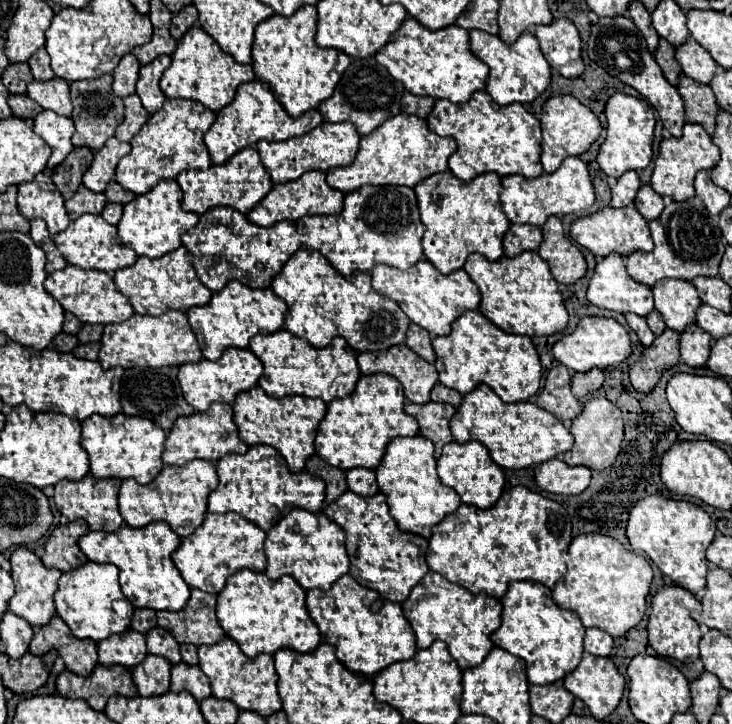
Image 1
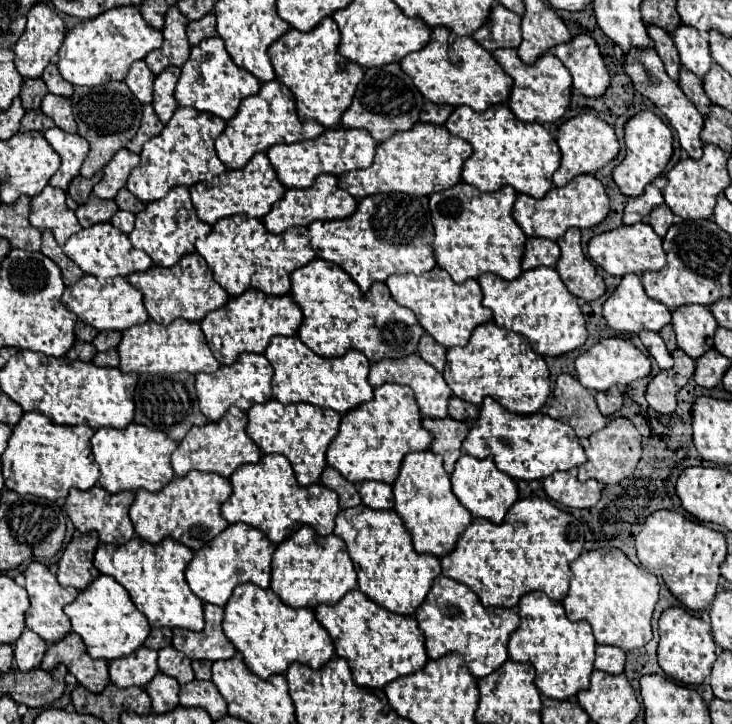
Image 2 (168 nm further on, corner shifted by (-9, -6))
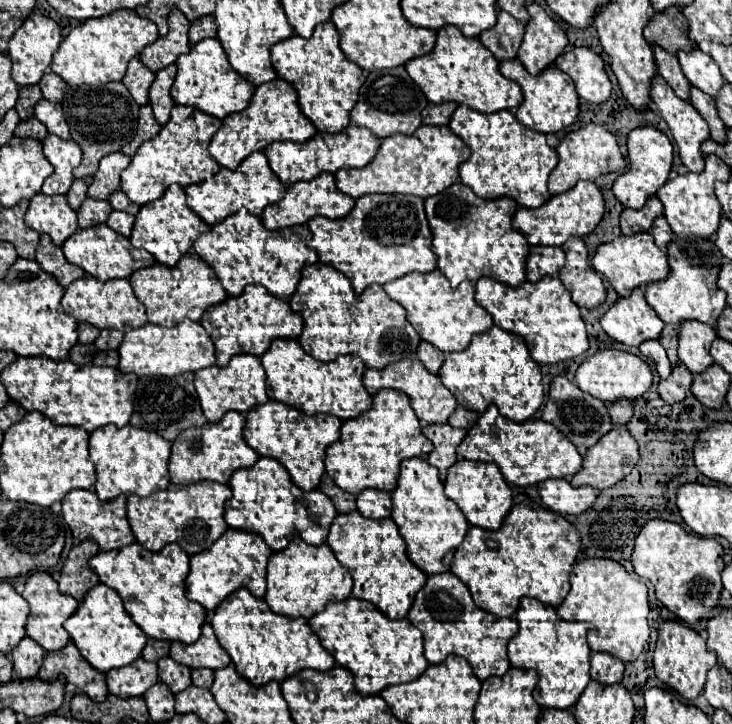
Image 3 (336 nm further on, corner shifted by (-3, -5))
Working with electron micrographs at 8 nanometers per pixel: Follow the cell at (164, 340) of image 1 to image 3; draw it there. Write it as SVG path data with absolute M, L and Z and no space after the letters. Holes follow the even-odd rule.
M184 319L176 327L158 327L158 325L144 325L140 329L128 331L120 349L120 371L142 375L160 375L160 377L176 377L188 371L198 371L204 367L216 365L214 343L206 329L190 319Z

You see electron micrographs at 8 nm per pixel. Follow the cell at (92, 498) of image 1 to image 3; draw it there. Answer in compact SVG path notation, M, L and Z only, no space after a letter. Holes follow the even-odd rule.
M72 491L62 501L62 517L68 523L72 535L80 541L84 539L96 539L102 551L114 551L122 549L130 543L134 543L134 533L130 529L130 523L126 519L126 497L120 495L112 501L100 501L94 491Z

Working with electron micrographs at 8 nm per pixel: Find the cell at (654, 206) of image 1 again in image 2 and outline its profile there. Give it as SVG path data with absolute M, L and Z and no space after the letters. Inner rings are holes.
M660 204L656 206L652 212L650 212L650 226L654 228L654 232L664 238L666 230L670 228L670 224L674 222L674 214L670 212L670 208L666 204Z

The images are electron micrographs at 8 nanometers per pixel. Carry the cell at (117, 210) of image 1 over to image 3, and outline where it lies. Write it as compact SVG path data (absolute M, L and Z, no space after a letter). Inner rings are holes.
M112 211L106 223L108 223L108 227L114 229L116 233L120 233L120 235L124 235L124 237L130 237L132 225L134 225L134 217L128 215L128 213L122 213L122 211Z

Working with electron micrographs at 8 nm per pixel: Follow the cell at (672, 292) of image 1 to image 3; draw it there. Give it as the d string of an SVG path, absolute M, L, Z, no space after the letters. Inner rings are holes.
M688 321L688 325L680 327L678 357L690 373L702 373L714 363L710 355L714 339L716 331L708 329L708 325L700 325L700 321Z

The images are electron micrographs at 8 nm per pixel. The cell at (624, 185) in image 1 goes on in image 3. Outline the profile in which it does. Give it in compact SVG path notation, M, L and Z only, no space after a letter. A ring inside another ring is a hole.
M650 197L642 209L624 209L622 217L620 217L622 235L650 231L654 219L660 217L662 213L664 213L664 209L662 209L658 197Z

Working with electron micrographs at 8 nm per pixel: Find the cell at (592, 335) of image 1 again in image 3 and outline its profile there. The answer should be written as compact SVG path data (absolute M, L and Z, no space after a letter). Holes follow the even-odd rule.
M604 349L594 353L590 359L586 359L578 371L576 371L576 385L590 393L592 397L598 397L600 401L606 403L614 403L618 399L628 399L634 401L638 397L642 397L650 385L652 385L652 371L648 367L646 361L642 361L640 357L626 353L626 351L616 351L616 349Z

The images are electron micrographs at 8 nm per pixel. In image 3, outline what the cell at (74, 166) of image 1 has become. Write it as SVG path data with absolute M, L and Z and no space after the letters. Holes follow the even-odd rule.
M84 177L84 179L76 179L74 183L72 183L72 187L70 187L70 191L68 191L68 195L66 195L66 199L68 199L68 203L72 205L72 209L74 211L78 211L78 207L82 205L82 201L86 199L86 189L88 189L88 185L92 183L92 177Z

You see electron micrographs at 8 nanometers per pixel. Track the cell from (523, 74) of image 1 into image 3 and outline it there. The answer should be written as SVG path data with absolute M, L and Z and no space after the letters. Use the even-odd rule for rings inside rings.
M502 61L500 63L500 71L506 79L516 81L522 87L522 95L524 101L522 105L516 109L516 119L526 125L528 129L534 129L538 133L558 133L566 127L570 127L572 123L576 123L578 117L578 93L574 87L574 81L562 73L556 65L544 69L544 73L540 73L540 77L532 77L524 65L520 65L520 61Z

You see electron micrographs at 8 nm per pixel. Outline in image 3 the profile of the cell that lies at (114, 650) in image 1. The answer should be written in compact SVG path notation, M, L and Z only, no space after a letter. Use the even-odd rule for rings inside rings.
M140 657L140 661L134 661L128 669L112 669L112 673L106 673L106 683L116 697L142 697L154 683L158 683L158 667Z

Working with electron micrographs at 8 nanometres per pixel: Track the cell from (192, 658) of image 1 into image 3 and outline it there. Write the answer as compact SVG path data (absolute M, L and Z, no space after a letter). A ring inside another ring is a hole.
M194 669L192 671L192 683L196 685L196 687L212 687L212 683L214 683L214 671L210 671L210 669Z

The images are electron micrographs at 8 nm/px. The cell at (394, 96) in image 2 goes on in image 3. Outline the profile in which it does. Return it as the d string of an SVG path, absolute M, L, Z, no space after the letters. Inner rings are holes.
M404 67L386 69L384 71L372 71L366 79L366 83L360 89L360 99L356 107L352 109L352 123L368 127L374 131L380 139L392 135L392 133L404 133L412 135L422 125L422 109L428 105L428 99L420 91L420 87L412 81L412 77L406 73Z

